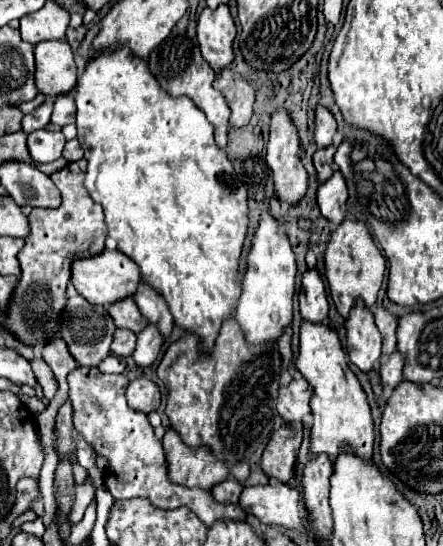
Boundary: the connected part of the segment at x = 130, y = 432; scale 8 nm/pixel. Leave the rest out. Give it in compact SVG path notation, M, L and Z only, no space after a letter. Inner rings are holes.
M78 368L68 374L69 398L74 410L74 427L82 432L86 442L96 450L96 454L104 456L108 460L108 470L104 474L104 486L112 492L116 500L126 500L126 498L148 498L154 506L158 508L180 508L186 506L198 514L198 518L206 524L212 526L214 520L244 520L246 512L240 510L238 504L216 504L212 500L212 492L204 492L202 488L184 488L168 478L168 462L164 456L164 446L160 440L154 436L154 428L150 426L146 414L140 414L126 404L126 388L128 388L128 378L124 374L102 374L98 368Z

